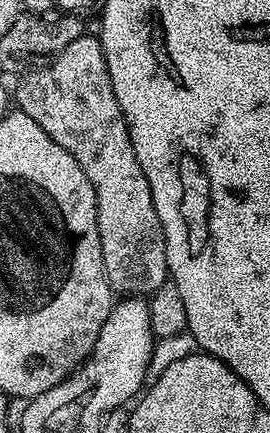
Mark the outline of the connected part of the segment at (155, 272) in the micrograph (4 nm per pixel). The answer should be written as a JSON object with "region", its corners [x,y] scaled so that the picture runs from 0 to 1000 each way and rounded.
{"region":[[[311,79],[296,88],[281,88],[281,97],[252,97],[252,106],[237,106],[237,115],[222,115],[222,125],[200,132],[181,148],[159,148],[93,169],[70,185],[81,187],[67,194],[67,222],[59,212],[63,247],[89,263],[104,263],[104,273],[119,273],[119,282],[133,282],[133,291],[148,291],[148,300],[163,300],[163,309],[178,309],[178,319],[193,319],[193,328],[207,328],[207,337],[237,337],[237,346],[252,346],[252,356],[267,356],[267,365],[281,365],[281,374],[296,374],[296,393],[311,393],[311,402],[326,402],[326,420],[341,420],[341,439],[356,448],[370,577],[411,667],[467,688],[548,688],[567,674],[593,670],[593,661],[619,654],[622,647],[630,617],[615,594],[615,552],[607,550],[607,531],[593,522],[593,494],[578,494],[578,476],[563,467],[563,439],[548,430],[548,411],[533,411],[533,393],[519,393],[519,374],[504,374],[504,346],[489,346],[481,296],[444,254],[444,236],[430,236],[430,208],[415,208],[415,180],[400,171],[400,143],[385,134],[374,90],[359,81]]]}

